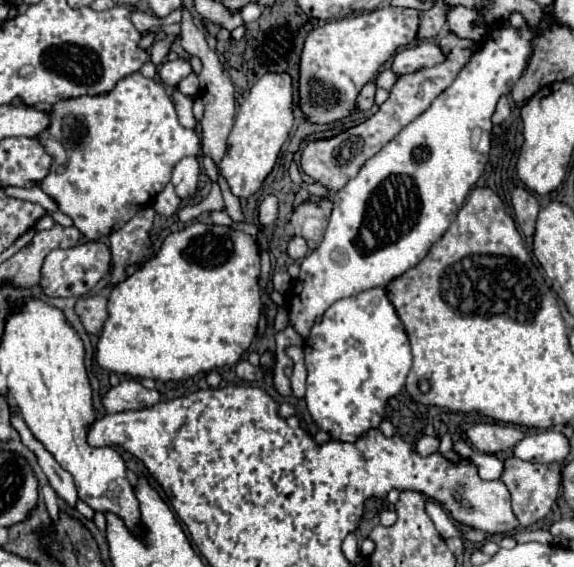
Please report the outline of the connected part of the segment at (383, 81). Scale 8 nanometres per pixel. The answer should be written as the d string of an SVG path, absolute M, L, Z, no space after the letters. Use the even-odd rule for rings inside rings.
M384 69L382 73L378 73L378 77L376 77L376 83L378 83L378 87L382 87L382 89L392 89L394 87L394 81L398 79L400 75L398 73L394 73L392 69Z

